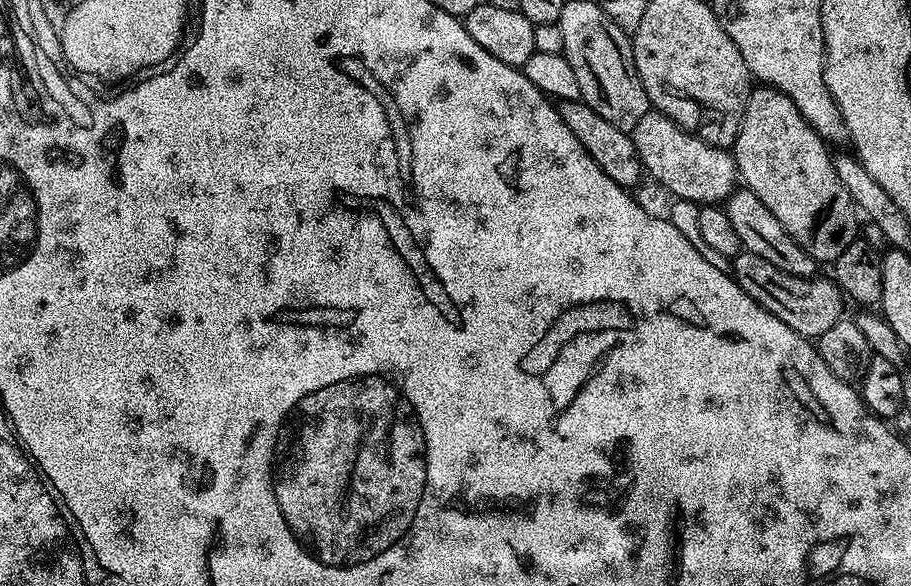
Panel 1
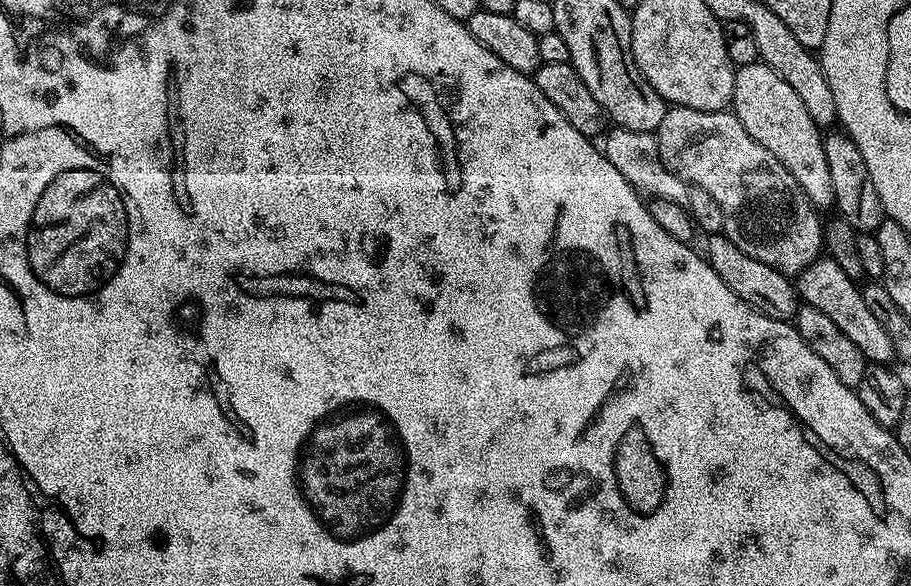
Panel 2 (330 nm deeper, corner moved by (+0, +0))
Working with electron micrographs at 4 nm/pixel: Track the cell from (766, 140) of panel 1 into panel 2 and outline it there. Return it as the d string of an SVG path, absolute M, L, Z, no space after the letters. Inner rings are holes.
M757 62L741 64L736 68L730 108L742 122L746 134L750 134L750 138L754 138L754 142L766 146L766 150L770 150L770 154L774 154L774 158L778 158L778 162L782 162L782 166L786 166L786 170L790 170L790 174L794 174L798 186L802 186L802 190L812 199L813 204L823 206L823 204L831 205L833 203L834 186L830 182L830 166L826 166L822 129L816 125L814 118L810 118L810 113L806 111L802 98L798 98L796 91L770 65Z

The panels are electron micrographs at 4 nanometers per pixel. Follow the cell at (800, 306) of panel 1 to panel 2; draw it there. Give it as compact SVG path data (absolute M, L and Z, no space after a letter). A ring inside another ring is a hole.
M711 233L707 240L704 252L708 263L722 278L722 282L726 282L740 298L775 319L788 320L795 317L798 307L796 285L779 268L772 268L766 262L758 262L757 259L750 258L723 233Z

